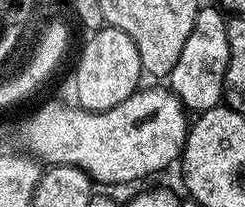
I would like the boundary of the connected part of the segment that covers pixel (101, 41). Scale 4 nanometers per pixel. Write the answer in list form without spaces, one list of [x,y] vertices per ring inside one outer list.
[[[106,25],[89,39],[91,40],[84,45],[83,52],[79,55],[79,64],[75,67],[74,102],[84,111],[113,109],[140,90],[139,78],[144,78],[145,72],[137,53],[137,45],[133,45],[129,33],[121,33],[121,29]]]

